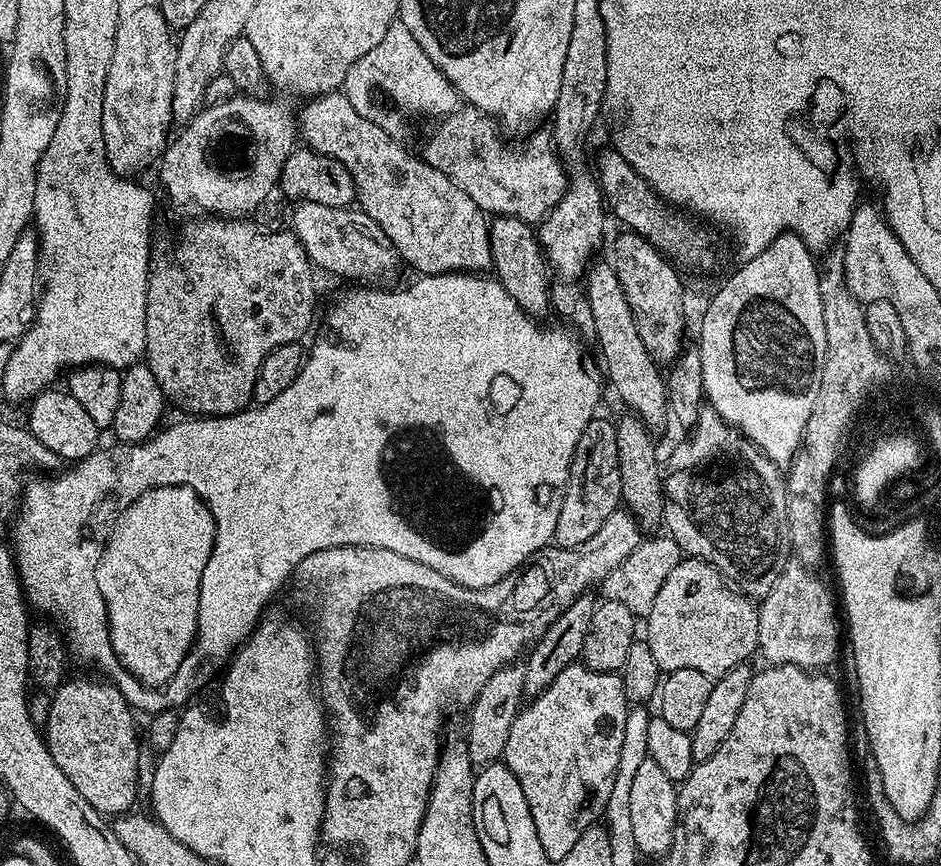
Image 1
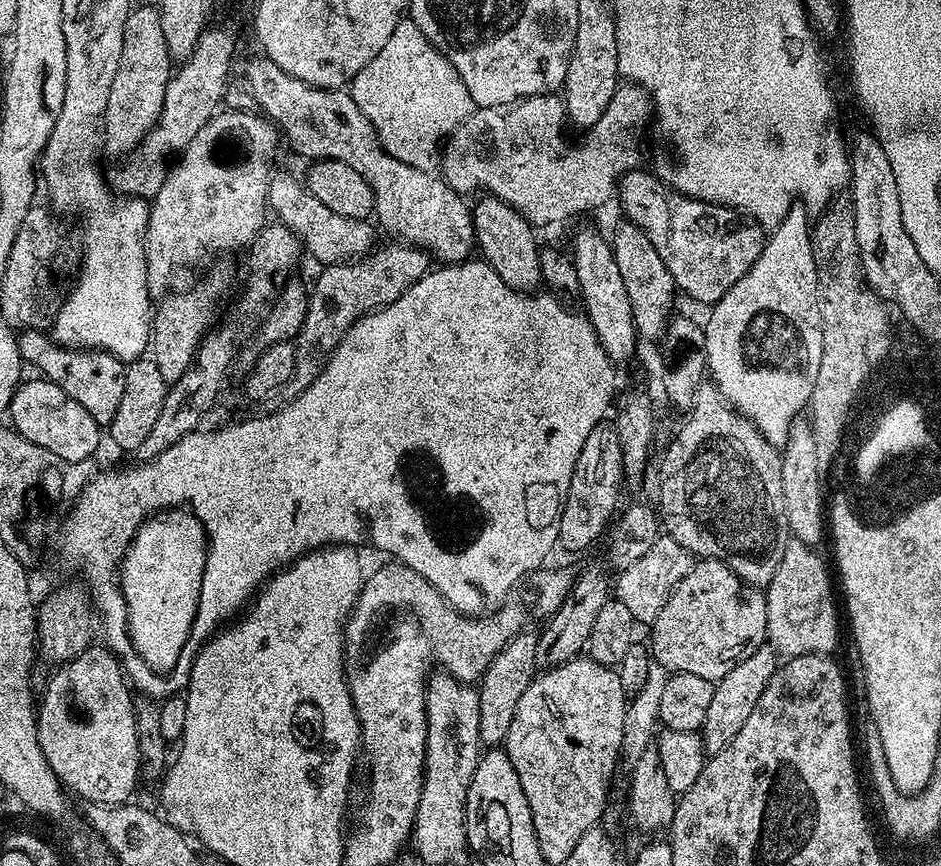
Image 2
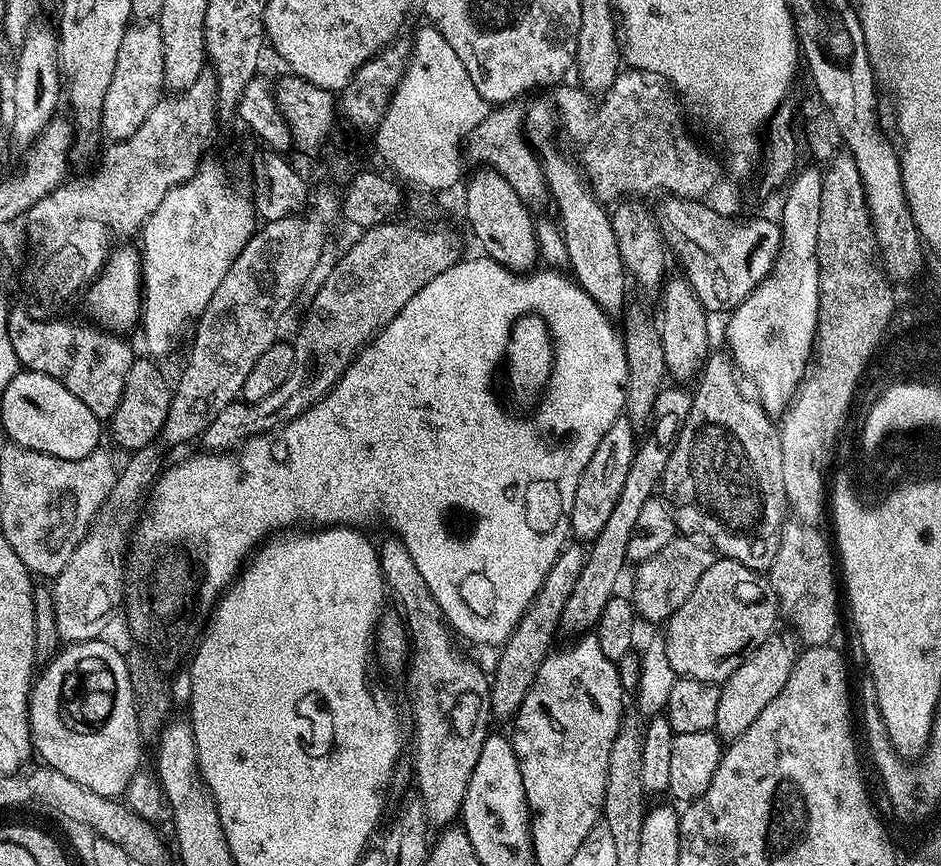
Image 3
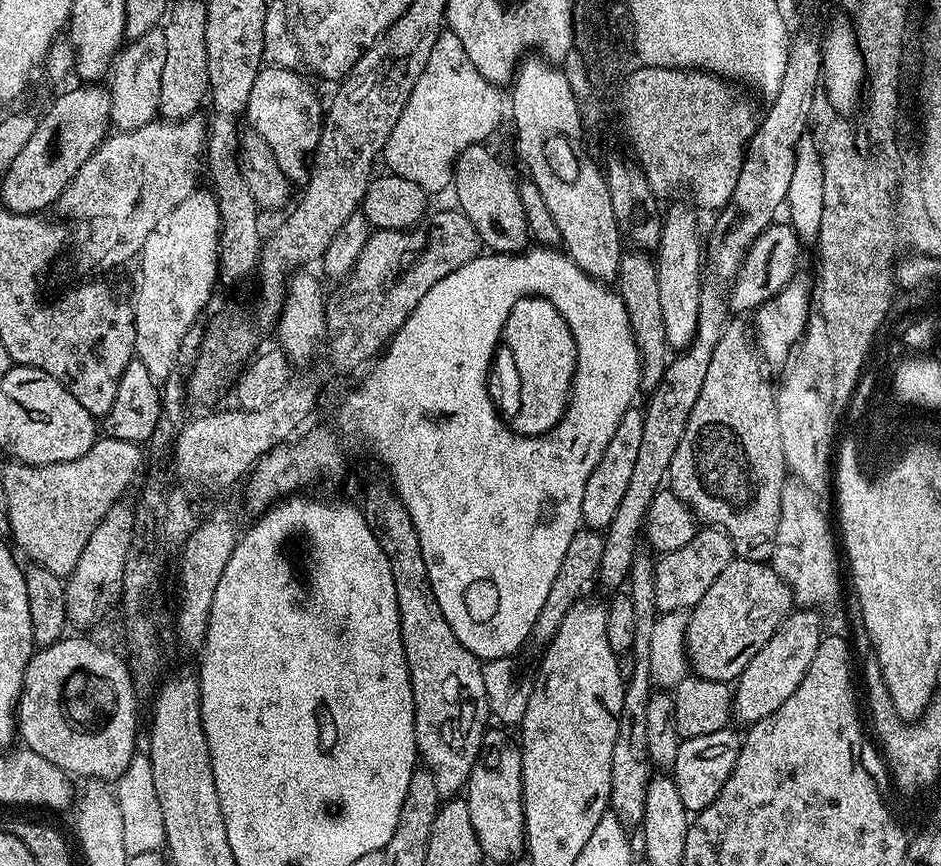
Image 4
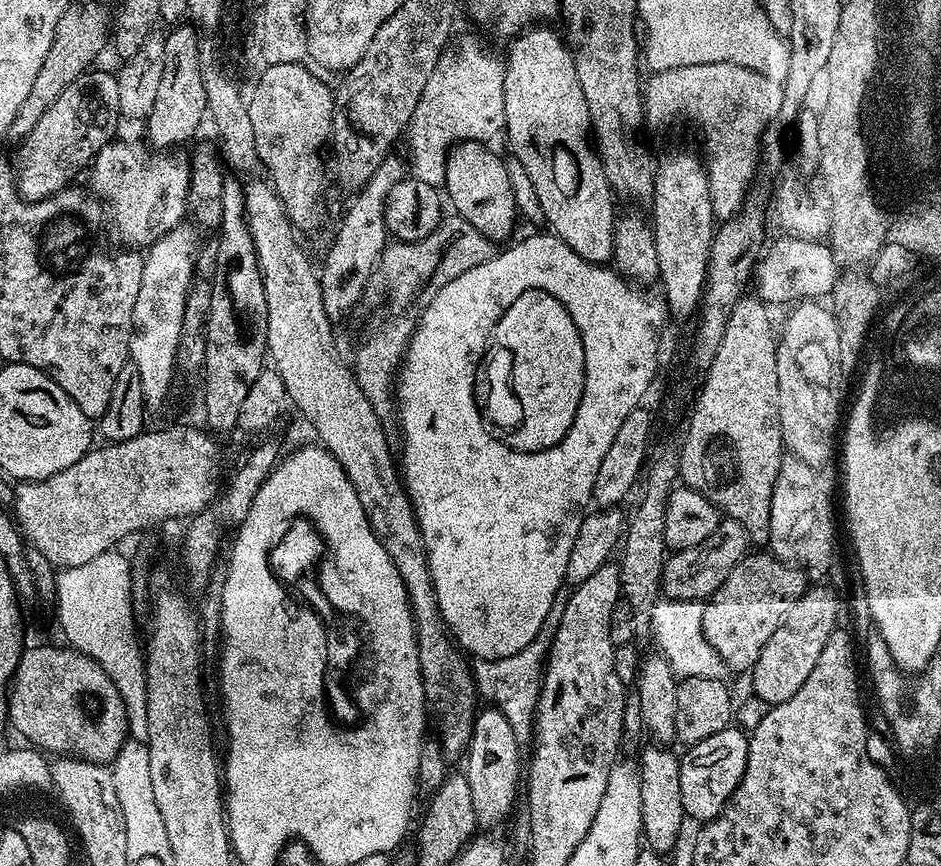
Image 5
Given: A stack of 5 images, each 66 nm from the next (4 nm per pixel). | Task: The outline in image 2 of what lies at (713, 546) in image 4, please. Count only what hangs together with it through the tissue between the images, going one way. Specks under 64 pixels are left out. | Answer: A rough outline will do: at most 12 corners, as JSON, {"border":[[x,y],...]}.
{"border":[[661,534],[615,577],[615,599],[650,626],[686,578],[691,552]]}

